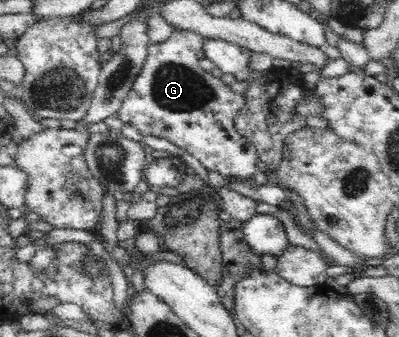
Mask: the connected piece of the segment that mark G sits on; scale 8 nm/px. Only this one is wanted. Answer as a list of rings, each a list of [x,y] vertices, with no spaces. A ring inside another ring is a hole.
[[[173,29],[173,33],[166,41],[149,43],[143,67],[133,81],[131,91],[125,97],[116,117],[124,124],[137,128],[142,136],[155,136],[174,143],[175,146],[195,156],[195,159],[207,170],[245,180],[255,176],[259,171],[256,149],[235,130],[237,113],[240,113],[241,107],[245,105],[244,95],[233,92],[221,78],[213,76],[211,72],[199,66],[197,51],[202,49],[203,41],[201,35],[194,31]]]

